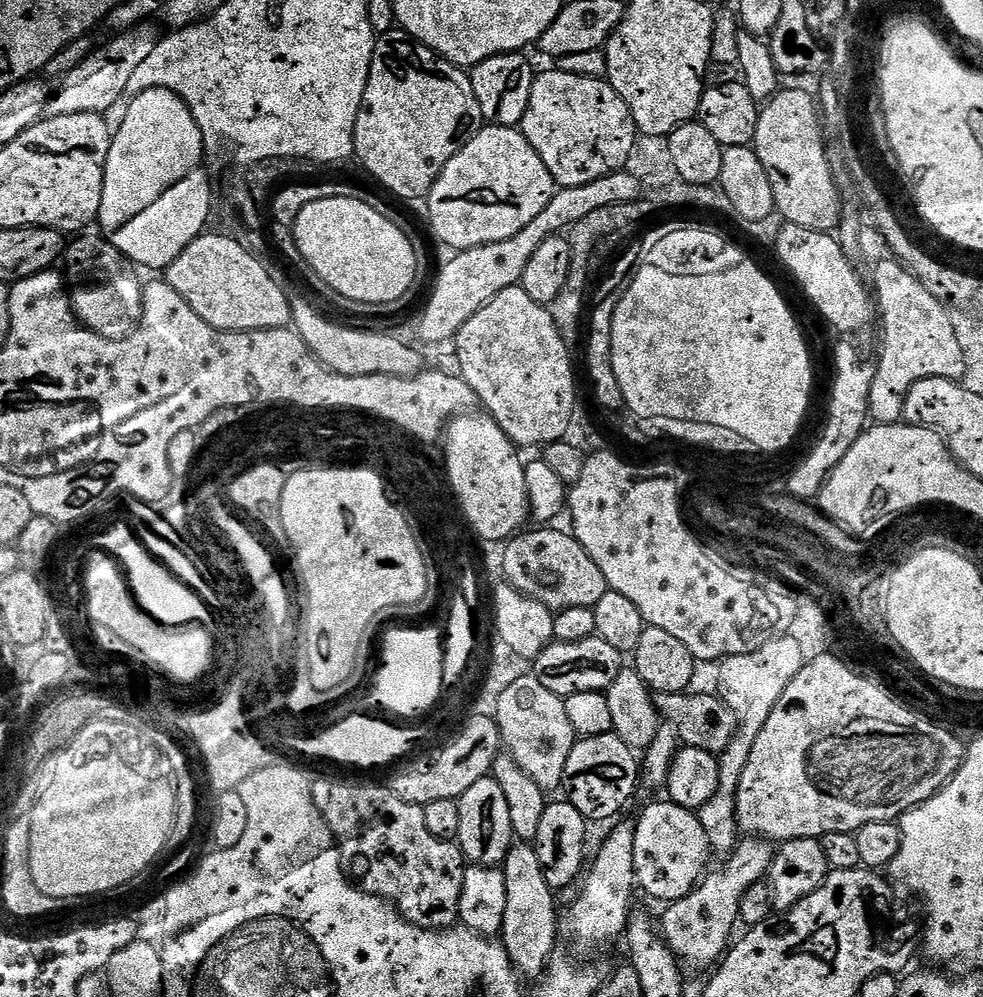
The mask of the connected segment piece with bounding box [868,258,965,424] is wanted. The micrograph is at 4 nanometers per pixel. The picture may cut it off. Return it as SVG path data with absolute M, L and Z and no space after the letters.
M889 258L880 260L872 272L872 280L876 283L874 300L878 305L878 320L884 323L884 349L878 352L878 367L874 374L874 382L870 386L870 402L868 411L871 419L877 424L894 424L904 416L904 397L918 382L926 378L946 378L957 382L963 381L964 348L960 345L960 336L948 317L949 309L933 294L922 286L903 267L899 260Z

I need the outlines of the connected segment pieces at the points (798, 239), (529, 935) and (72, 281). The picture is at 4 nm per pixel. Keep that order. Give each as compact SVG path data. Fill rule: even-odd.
M785 223L776 236L776 256L784 268L800 283L808 300L824 315L824 320L840 334L856 334L874 324L874 300L864 289L849 255L841 247L839 239L831 232L806 230L806 226Z
M520 842L511 847L502 863L502 871L506 878L506 911L500 940L513 967L534 980L547 971L554 954L558 932L556 894L546 882L535 847L529 843Z
M84 234L67 245L66 284L72 297L76 319L94 334L107 340L123 340L134 331L144 313L144 284L136 277L131 260L118 251L103 235Z

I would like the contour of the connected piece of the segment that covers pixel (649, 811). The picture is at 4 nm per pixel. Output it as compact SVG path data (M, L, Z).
M669 800L652 802L635 821L634 866L642 892L665 903L688 896L700 882L712 847L699 815Z

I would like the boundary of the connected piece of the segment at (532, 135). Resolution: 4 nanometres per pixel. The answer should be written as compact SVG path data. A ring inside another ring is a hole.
M559 70L544 72L541 76L539 73L533 79L530 102L518 127L530 142L530 146L534 146L538 158L542 158L546 170L550 170L560 188L582 186L611 172L621 171L638 137L636 124L626 102L622 102L622 98L612 89L607 79L579 76Z

